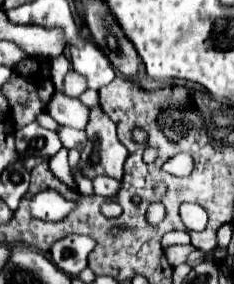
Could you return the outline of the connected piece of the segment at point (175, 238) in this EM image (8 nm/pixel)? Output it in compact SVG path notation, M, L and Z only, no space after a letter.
M176 230L166 233L161 240L161 245L165 250L172 245L189 244L190 242L191 238L188 231Z

